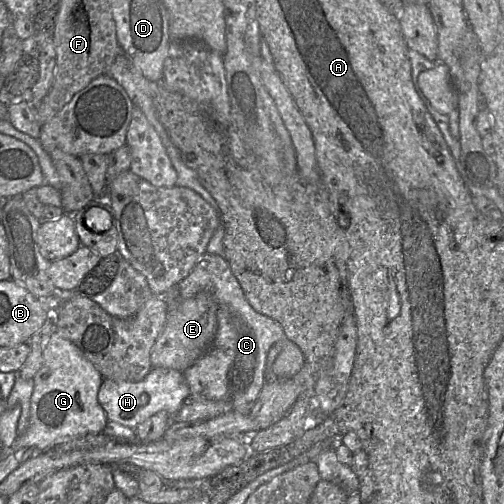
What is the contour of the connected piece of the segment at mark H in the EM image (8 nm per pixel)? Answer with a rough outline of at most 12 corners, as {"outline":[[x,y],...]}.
{"outline":[[182,372],[103,379],[108,421],[135,430],[160,411],[172,423],[191,391]]}

